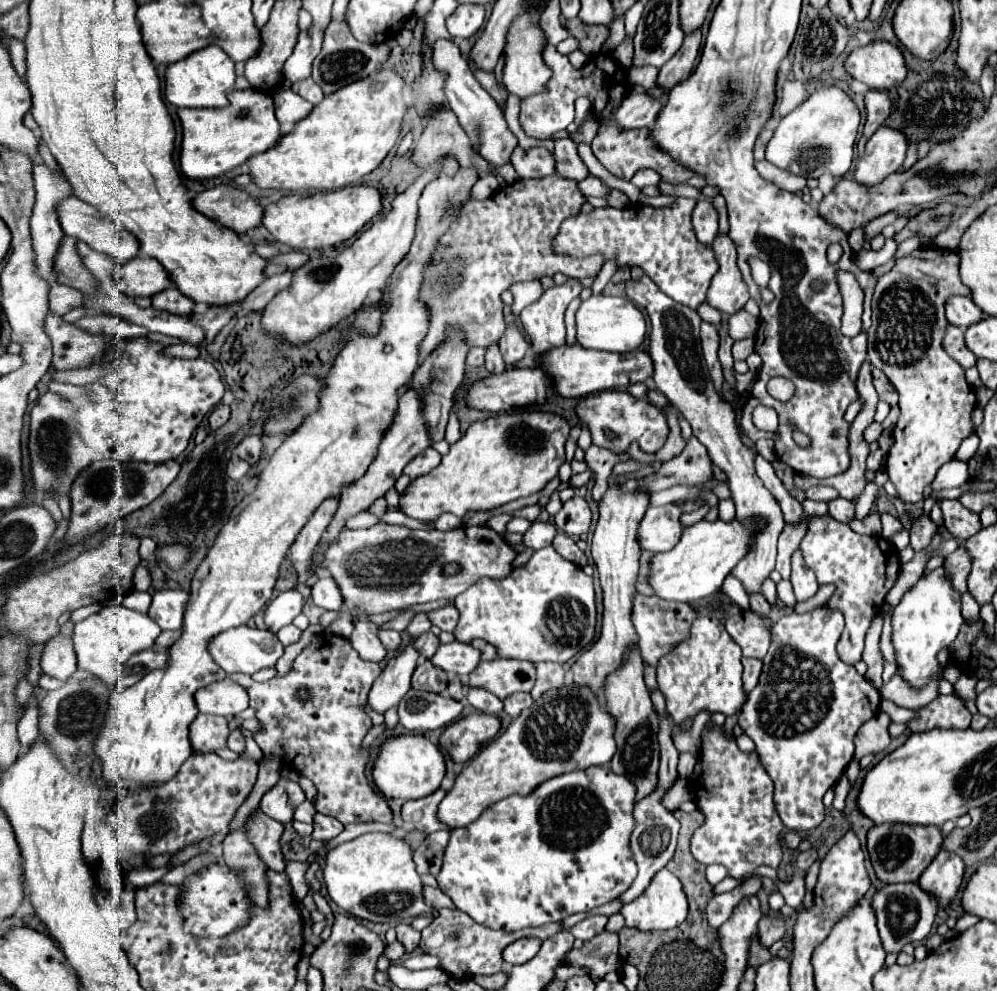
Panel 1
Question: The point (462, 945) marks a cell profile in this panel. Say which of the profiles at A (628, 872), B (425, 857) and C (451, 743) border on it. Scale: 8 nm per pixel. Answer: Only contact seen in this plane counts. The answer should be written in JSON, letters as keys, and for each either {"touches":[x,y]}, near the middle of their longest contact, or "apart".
{"A":{"touches":[502,929]},"B":"apart","C":"apart"}

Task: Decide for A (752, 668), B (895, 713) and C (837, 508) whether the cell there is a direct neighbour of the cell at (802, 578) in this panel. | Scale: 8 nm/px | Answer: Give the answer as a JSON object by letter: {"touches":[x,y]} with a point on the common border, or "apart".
{"A":"apart","B":"apart","C":"apart"}

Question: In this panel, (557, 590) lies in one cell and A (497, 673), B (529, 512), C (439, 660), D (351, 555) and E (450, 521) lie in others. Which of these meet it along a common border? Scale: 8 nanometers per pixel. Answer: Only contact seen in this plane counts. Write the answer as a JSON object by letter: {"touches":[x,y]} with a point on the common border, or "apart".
{"A":{"touches":[515,658]},"B":"apart","C":{"touches":[463,642]},"D":{"touches":[480,580]},"E":"apart"}

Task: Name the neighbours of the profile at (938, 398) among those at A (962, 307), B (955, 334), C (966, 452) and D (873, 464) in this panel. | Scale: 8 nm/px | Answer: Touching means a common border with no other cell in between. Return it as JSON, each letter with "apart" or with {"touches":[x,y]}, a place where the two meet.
{"A":{"touches":[944,304]},"B":{"touches":[947,353]},"C":{"touches":[961,443]},"D":{"touches":[885,460]}}

